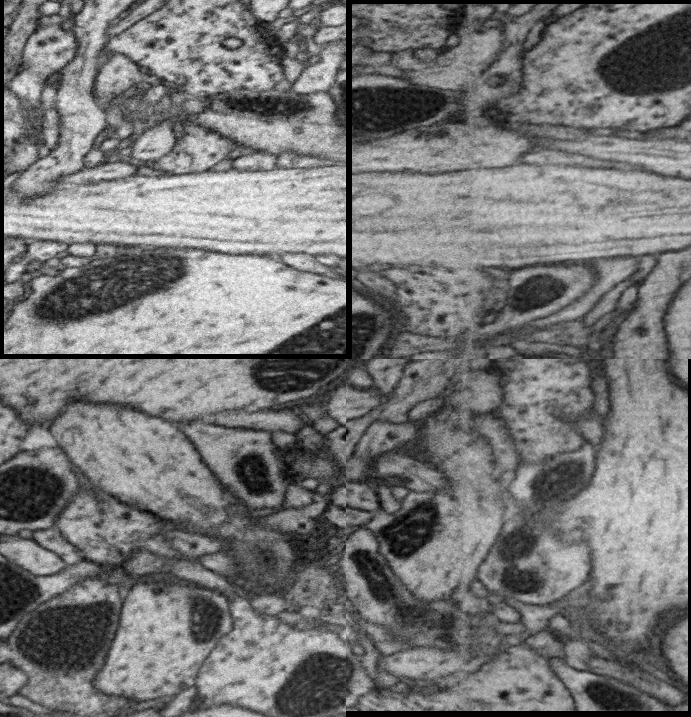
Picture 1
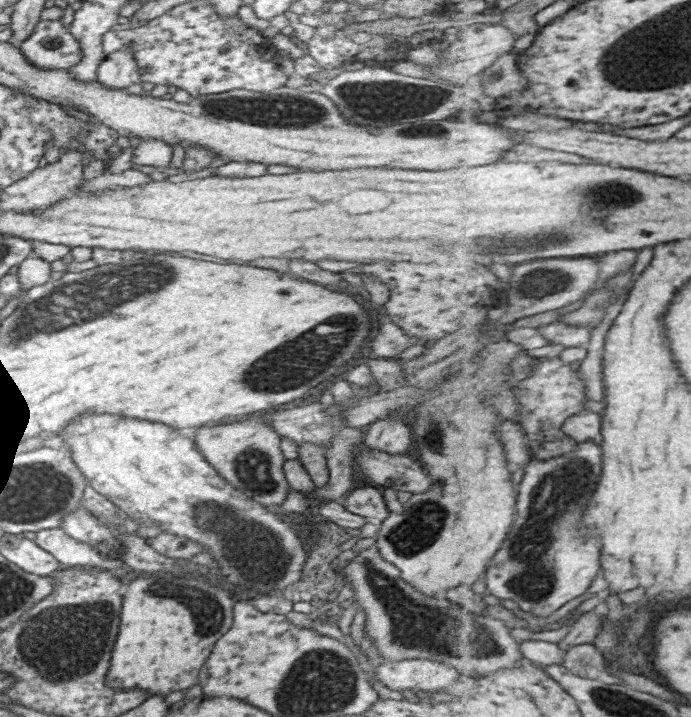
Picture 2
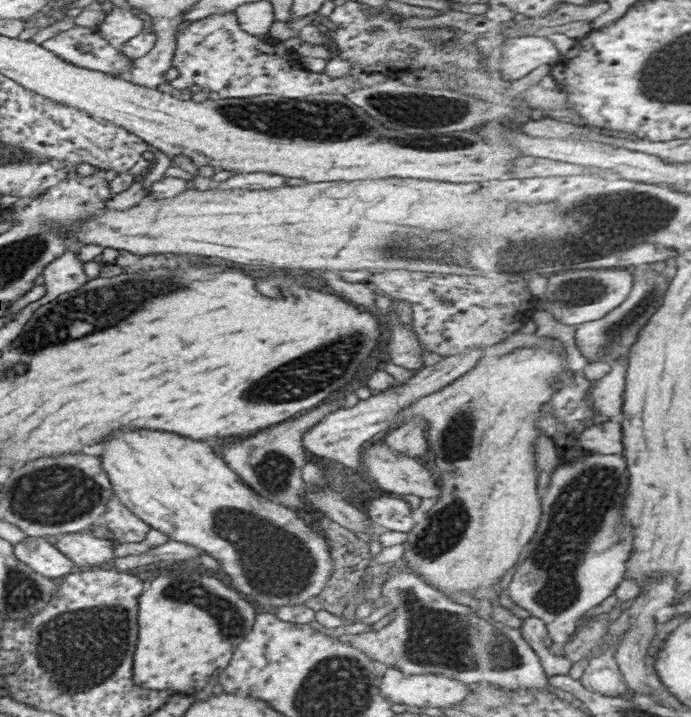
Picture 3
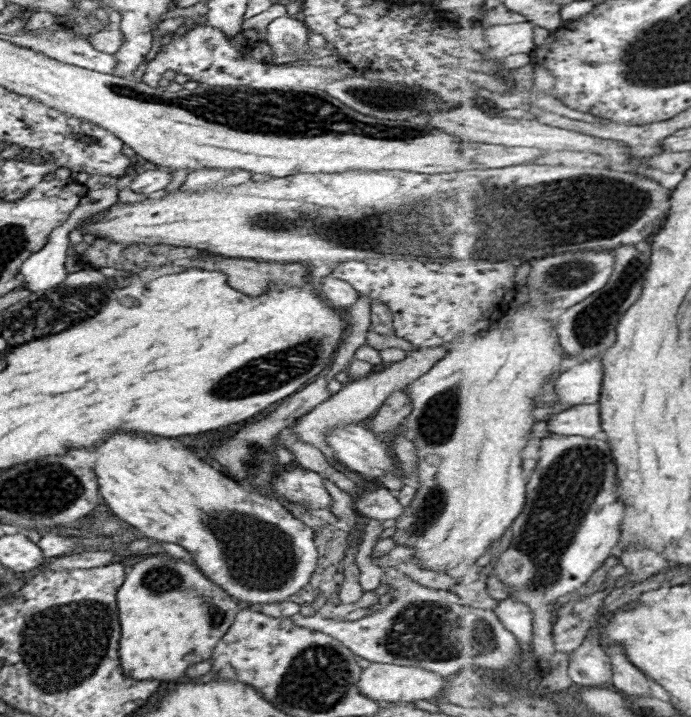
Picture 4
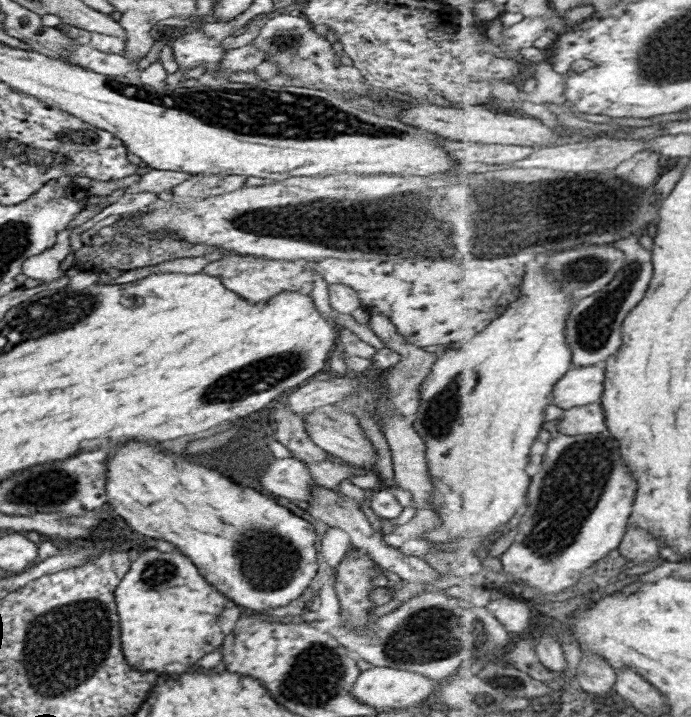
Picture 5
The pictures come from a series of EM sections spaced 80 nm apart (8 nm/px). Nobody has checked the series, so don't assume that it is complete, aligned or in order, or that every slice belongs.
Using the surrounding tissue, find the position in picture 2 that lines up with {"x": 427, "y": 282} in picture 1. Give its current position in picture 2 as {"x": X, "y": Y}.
{"x": 421, "y": 278}

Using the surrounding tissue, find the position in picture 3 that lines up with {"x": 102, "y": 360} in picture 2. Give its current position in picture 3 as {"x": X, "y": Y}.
{"x": 125, "y": 365}

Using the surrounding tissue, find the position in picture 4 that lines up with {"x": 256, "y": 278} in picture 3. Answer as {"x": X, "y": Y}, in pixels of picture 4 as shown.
{"x": 232, "y": 270}

